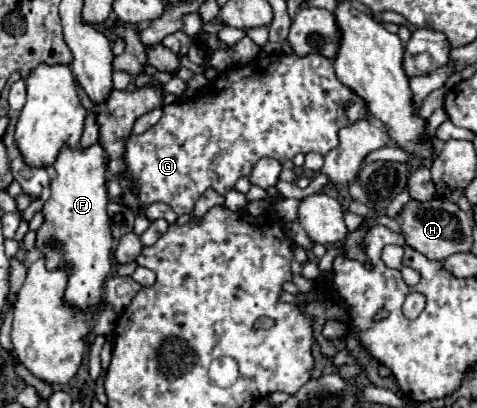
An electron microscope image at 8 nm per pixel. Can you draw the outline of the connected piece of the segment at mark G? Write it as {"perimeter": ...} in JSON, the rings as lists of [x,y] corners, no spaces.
{"perimeter":[[[296,54],[256,58],[246,66],[234,66],[224,72],[208,92],[190,100],[168,104],[156,126],[144,134],[128,138],[124,158],[130,176],[140,186],[140,194],[132,194],[130,182],[120,178],[124,190],[122,200],[136,210],[142,210],[142,206],[152,202],[164,202],[176,214],[190,214],[196,200],[208,188],[214,188],[220,194],[230,192],[240,176],[252,174],[252,168],[260,158],[286,162],[298,152],[328,154],[338,144],[338,130],[364,116],[366,106],[362,98],[336,78],[334,66],[328,58],[320,58],[318,54],[310,54],[308,58],[300,58]]]}

